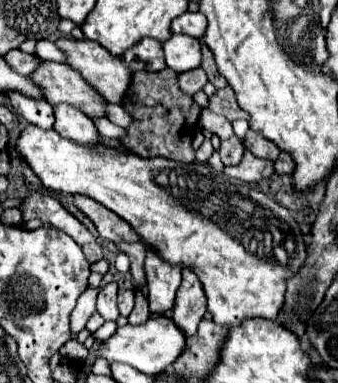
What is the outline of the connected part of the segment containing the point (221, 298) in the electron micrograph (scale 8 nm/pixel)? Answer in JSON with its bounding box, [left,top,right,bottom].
[17,126,307,328]

